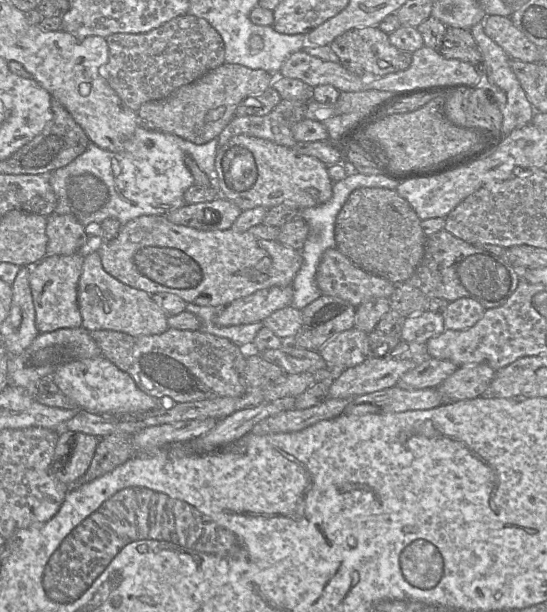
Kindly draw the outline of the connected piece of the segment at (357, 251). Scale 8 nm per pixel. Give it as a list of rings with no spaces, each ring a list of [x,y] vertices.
[[[387,188],[354,190],[335,223],[336,248],[364,271],[392,283],[410,280],[423,258],[426,238],[415,210],[396,190]]]

